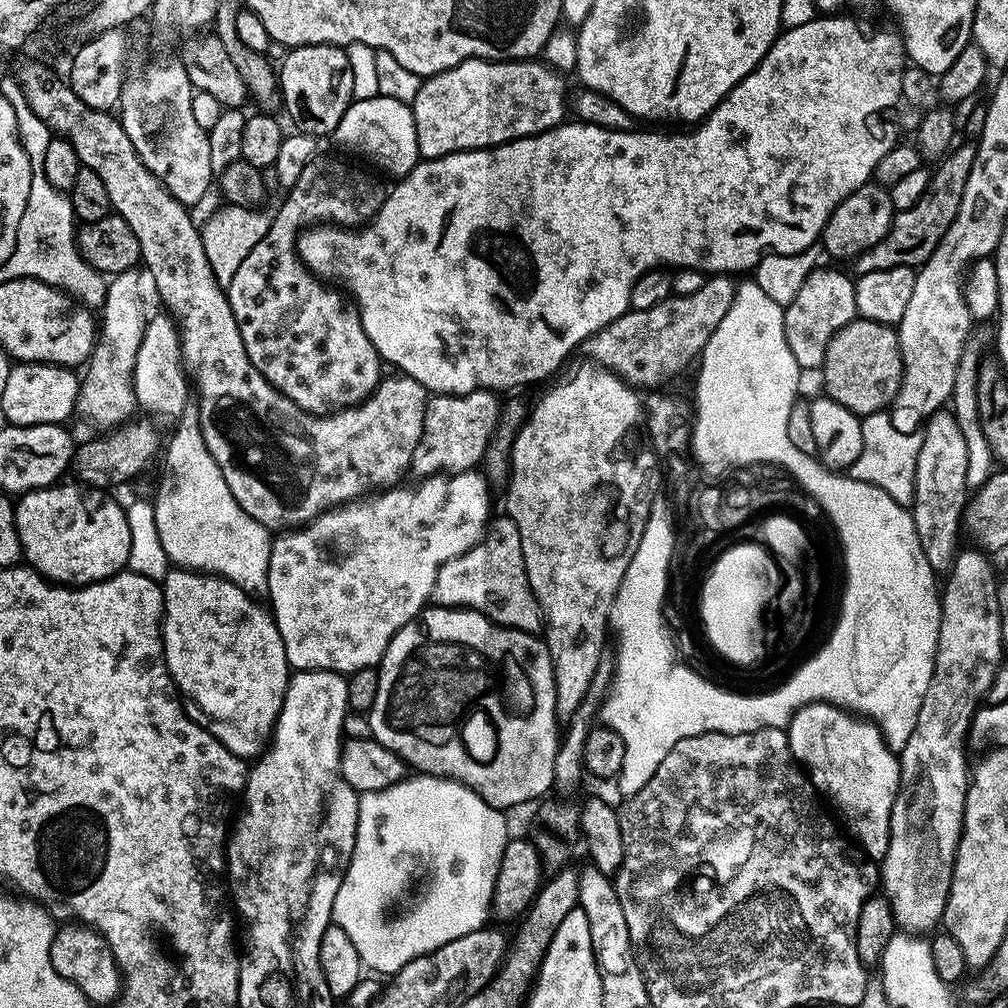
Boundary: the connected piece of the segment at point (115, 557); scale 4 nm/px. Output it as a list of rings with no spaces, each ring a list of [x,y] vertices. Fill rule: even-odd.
[[[57,482],[50,488],[35,488],[32,492],[23,493],[15,501],[16,506],[16,529],[18,530],[18,538],[22,549],[22,556],[31,567],[35,568],[45,580],[61,586],[83,586],[86,584],[95,584],[98,580],[108,580],[111,576],[117,576],[120,572],[125,571],[128,567],[128,559],[130,558],[130,522],[126,522],[126,508],[122,503],[119,504],[107,491],[87,487],[79,482],[71,482],[72,484],[64,484],[65,482]]]

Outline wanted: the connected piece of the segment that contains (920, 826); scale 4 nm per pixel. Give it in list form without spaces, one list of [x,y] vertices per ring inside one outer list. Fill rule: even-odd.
[[[961,551],[955,557],[946,576],[948,581],[945,584],[943,581],[934,674],[930,678],[930,686],[926,686],[926,698],[922,698],[918,722],[906,746],[898,753],[900,789],[894,798],[894,810],[890,814],[890,842],[882,861],[882,895],[892,908],[897,929],[908,934],[931,933],[943,921],[958,842],[964,829],[964,807],[970,783],[970,764],[968,768],[968,760],[964,757],[968,730],[977,709],[996,681],[996,674],[1002,667],[1000,655],[1006,648],[996,597],[996,572],[988,561],[991,559],[983,551],[971,551]]]

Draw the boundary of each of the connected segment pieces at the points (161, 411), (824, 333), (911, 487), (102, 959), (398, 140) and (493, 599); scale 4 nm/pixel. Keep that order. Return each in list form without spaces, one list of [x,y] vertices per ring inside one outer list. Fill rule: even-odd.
[[[166,314],[151,317],[142,336],[142,346],[138,346],[132,381],[137,405],[152,416],[178,417],[190,398],[190,384],[180,352],[180,333],[175,321]]]
[[[817,266],[803,282],[798,294],[794,295],[794,300],[785,307],[786,346],[790,346],[790,354],[794,354],[794,362],[798,362],[801,370],[823,369],[830,338],[834,338],[842,326],[857,319],[855,288],[853,277],[836,268]]]
[[[887,411],[863,417],[860,425],[862,454],[858,454],[858,458],[846,469],[847,475],[854,477],[858,482],[878,486],[878,490],[886,490],[886,494],[890,494],[894,502],[911,505],[915,498],[918,450],[922,450],[921,433],[902,434],[902,430],[894,430],[894,422]]]
[[[68,922],[57,927],[50,946],[50,962],[54,970],[62,974],[62,978],[78,986],[78,990],[82,990],[82,994],[86,994],[86,998],[92,1001],[93,1005],[111,1005],[122,991],[120,970],[106,938],[87,924]]]
[[[379,95],[365,100],[353,100],[346,114],[342,114],[342,122],[338,122],[334,140],[346,151],[377,164],[382,171],[389,172],[395,178],[408,176],[422,159],[418,150],[418,130],[414,126],[412,106],[398,102],[398,98]]]
[[[507,518],[493,519],[482,540],[460,556],[447,560],[438,570],[431,603],[441,608],[470,608],[506,628],[539,633],[545,622],[528,581],[522,558],[522,538],[516,523]]]

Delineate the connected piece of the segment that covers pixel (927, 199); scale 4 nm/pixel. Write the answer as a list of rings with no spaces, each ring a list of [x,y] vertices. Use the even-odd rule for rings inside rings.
[[[964,142],[953,147],[952,151],[935,165],[930,176],[930,191],[910,210],[896,212],[892,217],[890,230],[870,250],[866,250],[857,256],[854,267],[857,273],[863,274],[872,271],[890,270],[892,267],[913,267],[927,262],[930,254],[942,242],[946,230],[950,230],[950,222],[958,214],[958,206],[962,206],[962,194],[966,190],[966,180],[970,178],[970,170],[974,166],[977,145],[972,142]]]

